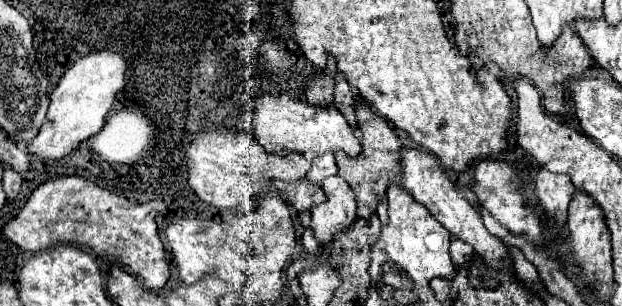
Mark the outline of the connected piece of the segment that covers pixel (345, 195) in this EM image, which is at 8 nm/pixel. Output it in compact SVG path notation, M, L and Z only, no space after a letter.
M328 176L322 182L326 202L310 208L314 236L320 244L328 244L338 230L344 230L356 218L356 200L350 186L340 176Z

